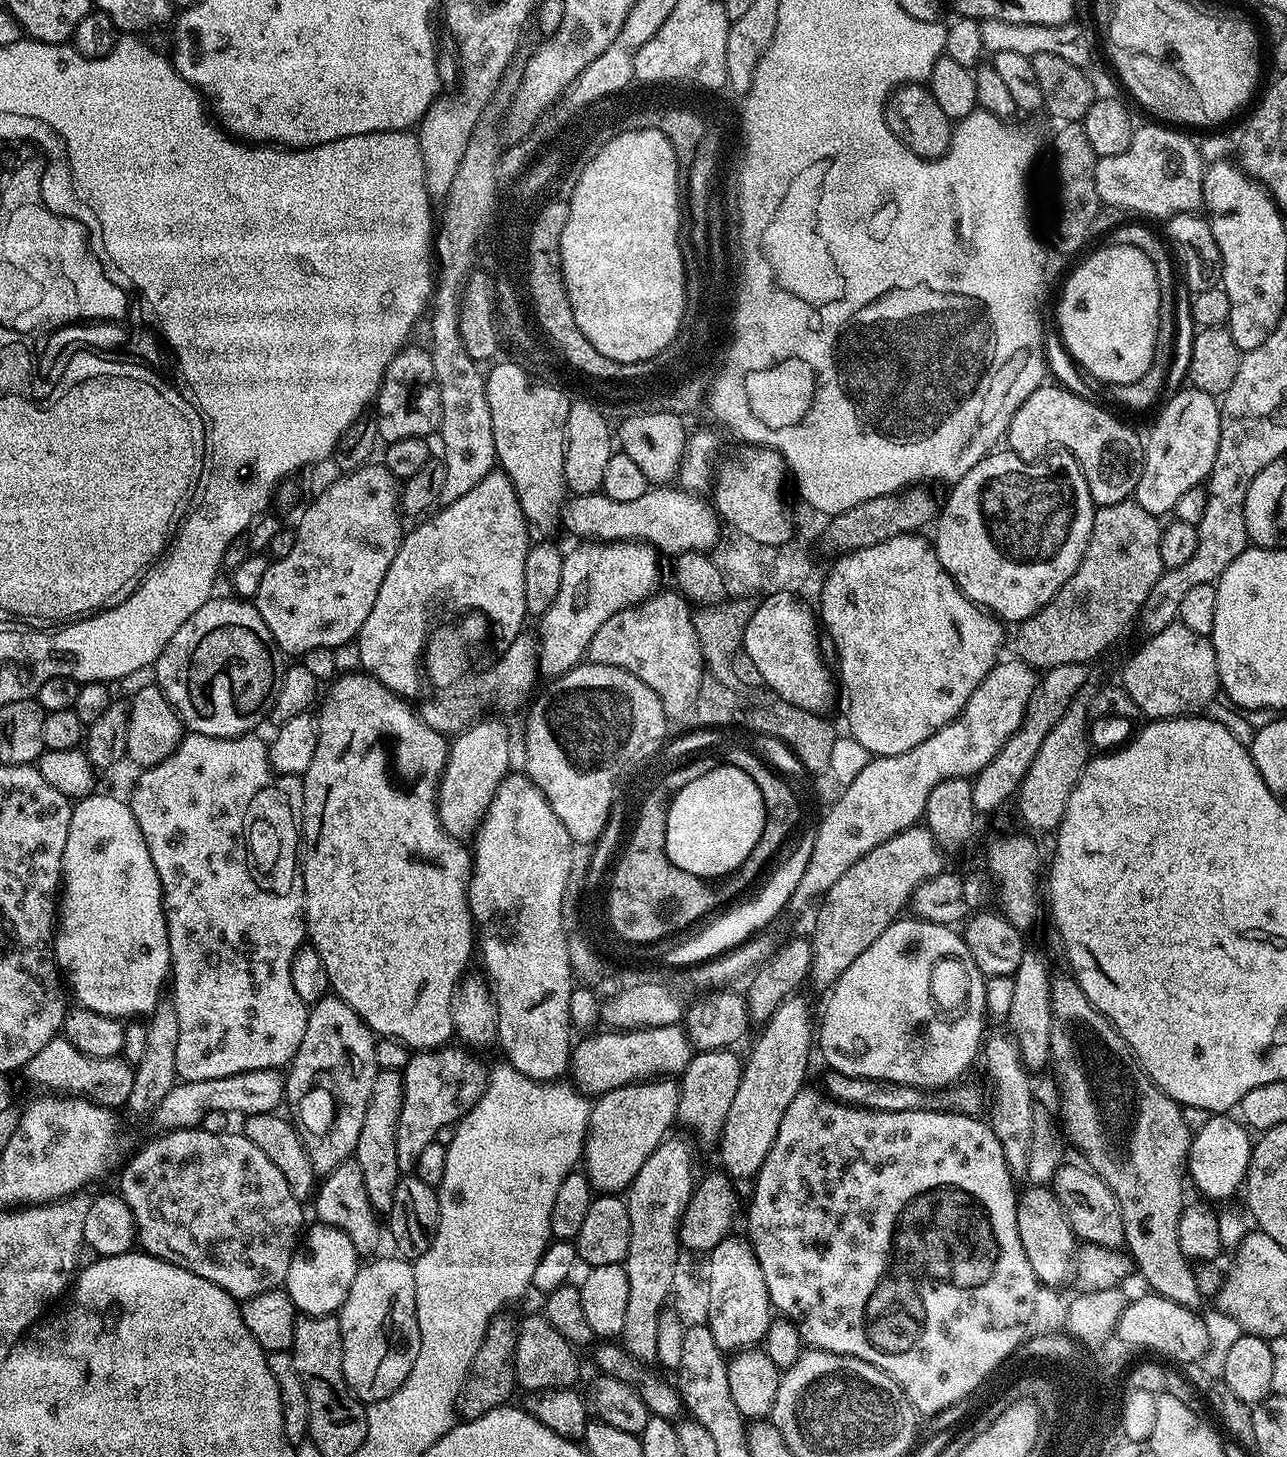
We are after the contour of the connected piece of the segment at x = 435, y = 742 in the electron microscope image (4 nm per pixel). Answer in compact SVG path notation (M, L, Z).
M355 670L349 676L344 674L337 675L336 679L331 681L332 688L323 693L322 699L319 701L318 715L316 716L316 745L314 746L314 758L310 762L310 766L305 770L302 777L304 786L304 818L302 821L302 871L304 874L304 919L306 921L306 936L313 948L318 950L318 955L322 957L322 963L326 966L326 974L331 991L340 999L345 1000L362 1019L368 1023L368 1027L373 1033L380 1038L391 1038L400 1040L403 1044L408 1045L412 1050L431 1050L447 1045L453 1039L452 1026L452 1004L453 997L456 994L458 985L462 977L465 975L464 967L468 964L468 959L472 956L472 948L474 952L474 940L472 944L472 932L474 936L474 917L470 906L468 905L468 884L472 881L472 861L473 853L468 852L463 848L461 841L455 836L449 836L445 832L444 827L440 825L440 818L436 814L436 798L440 787L440 777L444 774L444 766L448 762L448 750L450 747L449 741L446 739L445 733L435 732L430 730L430 726L426 726L426 722L421 720L419 715L407 704L401 697L395 699L389 696L390 689L382 686L382 682L378 682L373 676L365 674L363 671Z

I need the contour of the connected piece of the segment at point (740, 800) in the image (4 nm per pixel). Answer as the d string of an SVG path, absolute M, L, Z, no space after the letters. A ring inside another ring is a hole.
M724 762L717 763L716 768L710 770L708 774L703 774L700 778L680 785L682 786L677 790L676 796L674 792L671 797L668 805L668 817L666 818L666 854L670 858L670 862L674 862L674 866L678 866L678 870L686 870L690 874L698 874L705 878L719 878L729 875L735 868L739 868L741 864L747 861L750 850L754 850L754 842L758 842L758 838L762 834L764 807L762 806L760 787L754 782L754 778L750 778L750 774L738 770L735 763L732 762L728 762L728 764L724 764Z

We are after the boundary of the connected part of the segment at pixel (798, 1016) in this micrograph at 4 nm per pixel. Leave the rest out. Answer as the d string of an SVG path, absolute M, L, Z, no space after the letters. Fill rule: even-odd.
M799 995L782 1001L763 1028L748 1060L746 1056L743 1061L738 1091L734 1093L734 1102L730 1102L730 1114L726 1114L718 1141L723 1171L734 1178L755 1177L763 1166L774 1146L778 1126L782 1126L786 1106L805 1087L808 1051L814 1048L814 1020L808 1017L808 1004L799 1000Z

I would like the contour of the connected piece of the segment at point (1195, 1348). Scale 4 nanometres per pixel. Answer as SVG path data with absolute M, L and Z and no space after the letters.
M1147 1294L1133 1299L1126 1306L1122 1318L1118 1321L1123 1341L1136 1348L1153 1348L1172 1360L1180 1360L1181 1365L1203 1361L1208 1352L1208 1328L1204 1320L1193 1309L1178 1302L1170 1302L1165 1296Z

